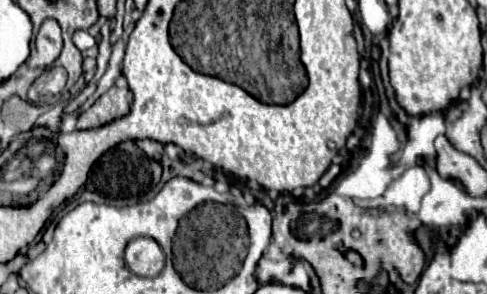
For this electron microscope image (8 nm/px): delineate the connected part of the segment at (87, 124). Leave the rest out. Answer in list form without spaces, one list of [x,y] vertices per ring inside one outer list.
[[[112,86],[106,94],[102,94],[88,110],[78,116],[76,130],[90,130],[110,124],[118,118],[124,118],[130,110],[130,102],[126,98],[126,88]]]

